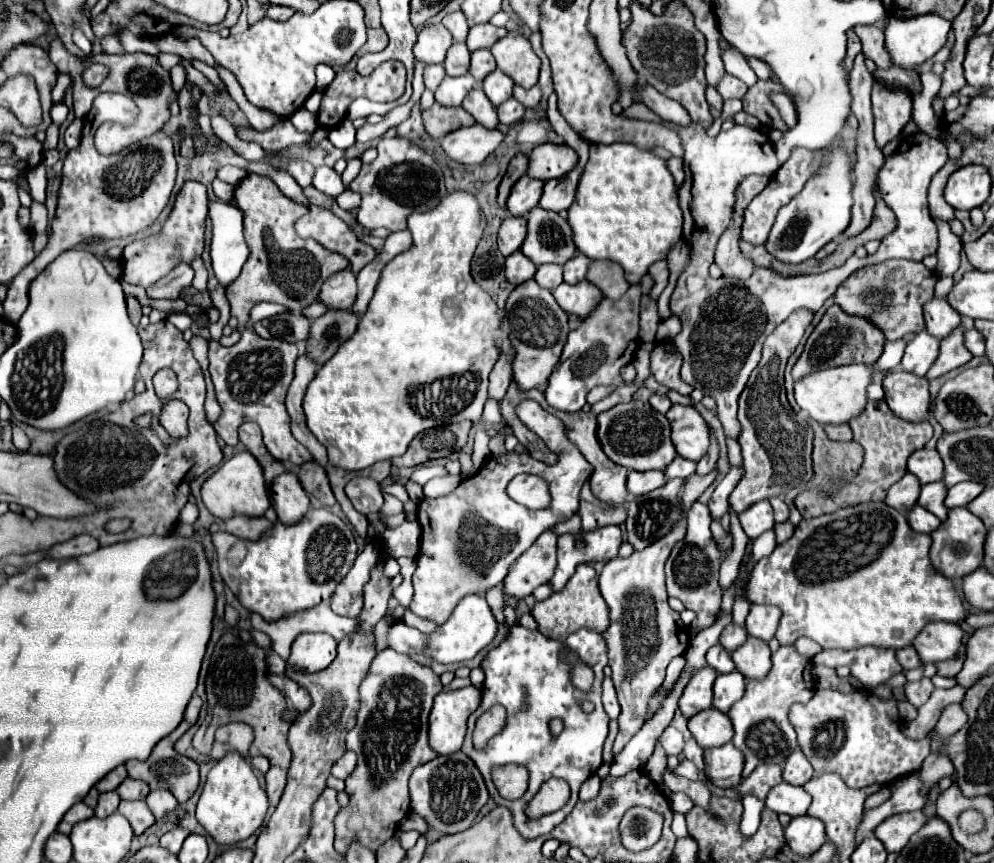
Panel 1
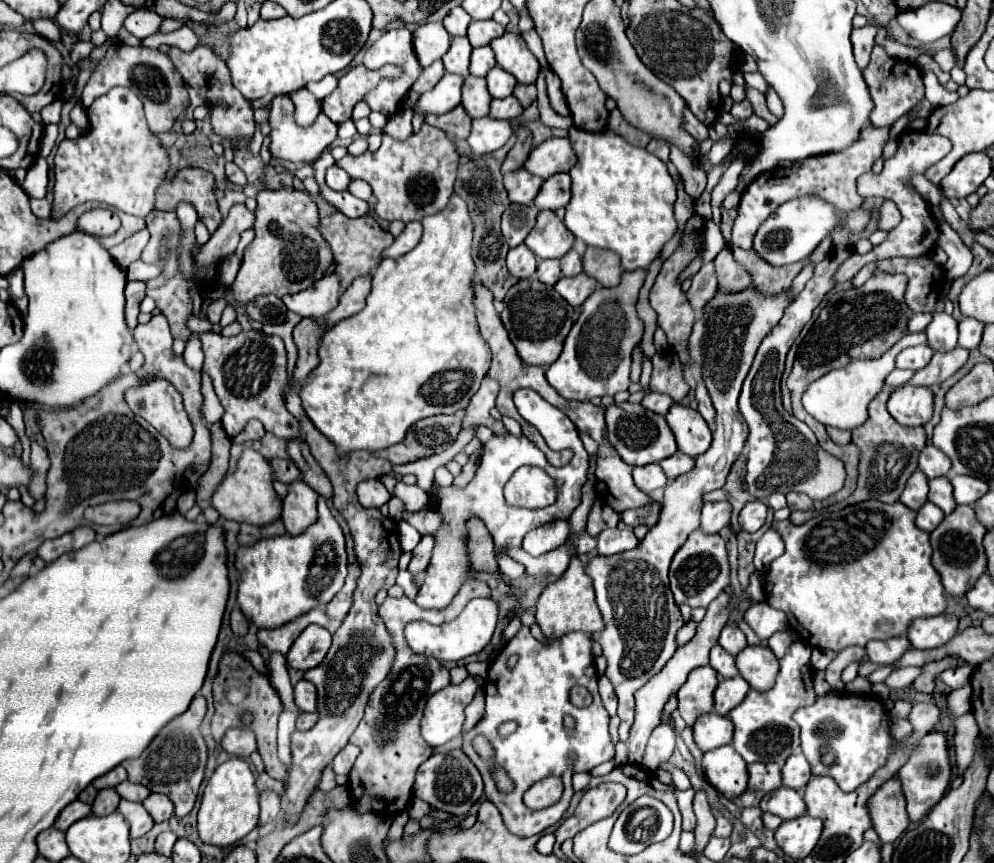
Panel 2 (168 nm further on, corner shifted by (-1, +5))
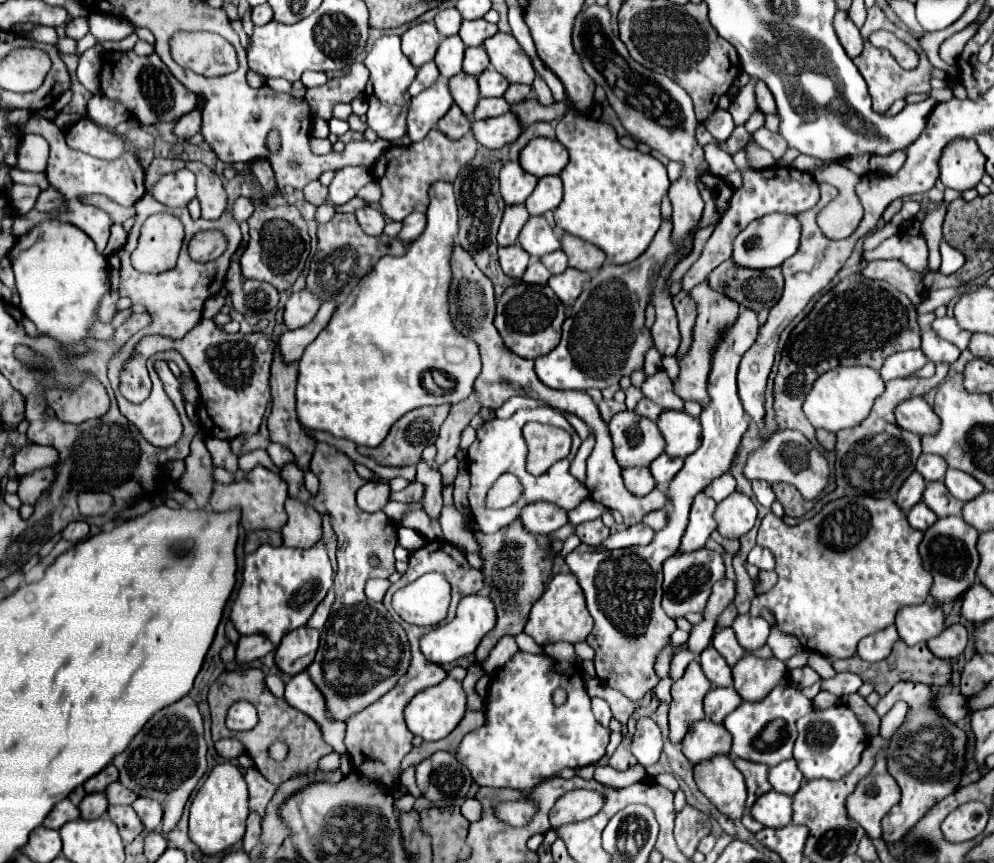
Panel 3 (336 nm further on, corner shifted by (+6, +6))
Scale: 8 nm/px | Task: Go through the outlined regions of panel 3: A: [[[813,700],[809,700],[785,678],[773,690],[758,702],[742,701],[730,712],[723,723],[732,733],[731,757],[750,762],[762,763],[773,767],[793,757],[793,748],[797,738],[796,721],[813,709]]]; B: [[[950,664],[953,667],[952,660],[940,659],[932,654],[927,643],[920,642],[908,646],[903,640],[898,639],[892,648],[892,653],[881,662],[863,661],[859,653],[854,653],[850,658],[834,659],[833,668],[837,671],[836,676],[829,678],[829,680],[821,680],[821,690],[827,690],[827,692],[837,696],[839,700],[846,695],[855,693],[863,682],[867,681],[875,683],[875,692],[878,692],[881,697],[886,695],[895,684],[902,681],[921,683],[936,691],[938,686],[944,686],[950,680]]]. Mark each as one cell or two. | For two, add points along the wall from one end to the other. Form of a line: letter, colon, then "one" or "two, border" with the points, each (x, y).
A: one
B: two, border (837, 673), (854, 672), (863, 681)

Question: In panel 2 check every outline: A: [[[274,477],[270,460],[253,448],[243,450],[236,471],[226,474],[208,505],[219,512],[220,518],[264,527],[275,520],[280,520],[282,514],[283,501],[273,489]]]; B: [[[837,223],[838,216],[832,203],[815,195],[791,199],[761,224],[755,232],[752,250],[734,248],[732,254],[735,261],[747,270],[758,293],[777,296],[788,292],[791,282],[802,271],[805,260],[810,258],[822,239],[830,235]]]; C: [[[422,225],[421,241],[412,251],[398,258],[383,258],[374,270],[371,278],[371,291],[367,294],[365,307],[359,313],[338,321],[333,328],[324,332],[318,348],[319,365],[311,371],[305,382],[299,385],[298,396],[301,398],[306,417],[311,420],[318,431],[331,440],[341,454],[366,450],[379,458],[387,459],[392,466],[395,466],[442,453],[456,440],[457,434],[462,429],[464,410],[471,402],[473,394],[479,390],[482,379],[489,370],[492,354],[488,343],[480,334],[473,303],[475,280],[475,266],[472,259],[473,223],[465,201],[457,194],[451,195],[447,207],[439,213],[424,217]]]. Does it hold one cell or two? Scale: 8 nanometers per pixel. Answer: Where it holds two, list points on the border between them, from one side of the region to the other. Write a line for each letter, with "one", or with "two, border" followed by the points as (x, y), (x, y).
A: one
B: two, border (751, 250), (754, 250), (766, 262), (777, 266), (804, 261)
C: two, border (463, 410), (420, 418), (406, 431), (400, 442), (373, 452)

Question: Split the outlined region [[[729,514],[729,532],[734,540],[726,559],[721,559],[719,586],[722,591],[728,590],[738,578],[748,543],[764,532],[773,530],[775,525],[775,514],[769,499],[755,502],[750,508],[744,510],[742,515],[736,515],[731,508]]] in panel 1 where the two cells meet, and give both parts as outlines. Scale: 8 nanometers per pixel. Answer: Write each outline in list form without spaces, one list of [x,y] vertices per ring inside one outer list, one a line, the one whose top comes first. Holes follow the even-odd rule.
[[[760,500],[752,504],[750,508],[742,512],[742,515],[739,515],[739,522],[750,541],[768,530],[773,530],[775,514],[772,505],[770,505],[770,500]]]
[[[729,509],[730,514],[730,528],[729,532],[733,536],[732,549],[729,551],[726,559],[721,559],[719,569],[719,586],[722,591],[728,590],[734,580],[738,578],[739,568],[746,552],[748,543],[751,542],[748,535],[744,533],[742,525],[739,522],[739,515],[736,515],[732,509]]]

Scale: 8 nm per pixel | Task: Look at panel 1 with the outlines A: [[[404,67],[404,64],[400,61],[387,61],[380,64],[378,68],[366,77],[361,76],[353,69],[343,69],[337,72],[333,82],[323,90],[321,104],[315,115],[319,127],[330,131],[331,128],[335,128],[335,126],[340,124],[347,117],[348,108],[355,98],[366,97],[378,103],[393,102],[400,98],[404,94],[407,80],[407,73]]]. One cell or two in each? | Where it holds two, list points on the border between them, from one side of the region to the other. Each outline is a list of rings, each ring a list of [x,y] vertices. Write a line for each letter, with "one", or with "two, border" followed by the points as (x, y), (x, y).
A: one

